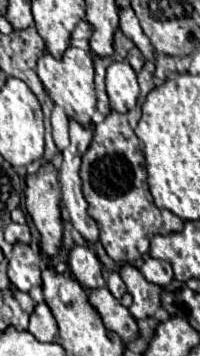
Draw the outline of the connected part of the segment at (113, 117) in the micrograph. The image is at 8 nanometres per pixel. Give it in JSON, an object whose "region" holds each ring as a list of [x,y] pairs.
{"region":[[[134,109],[128,113],[112,111],[106,115],[104,121],[94,127],[92,145],[84,153],[80,167],[88,213],[100,227],[100,241],[106,253],[120,263],[134,263],[146,255],[154,235],[168,235],[184,227],[184,221],[172,211],[158,209],[148,191],[144,155],[134,132],[140,117],[141,112]]]}

